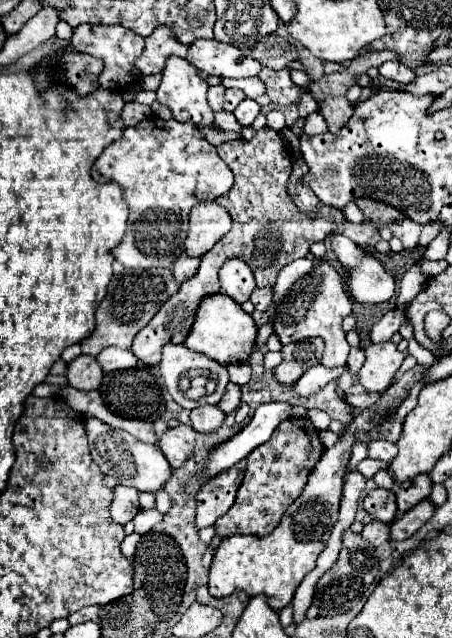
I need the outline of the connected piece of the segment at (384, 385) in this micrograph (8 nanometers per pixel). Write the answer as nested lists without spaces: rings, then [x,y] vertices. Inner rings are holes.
[[[393,342],[369,344],[365,348],[365,364],[359,370],[359,382],[369,392],[385,392],[403,364],[403,358],[403,352],[399,352]]]

